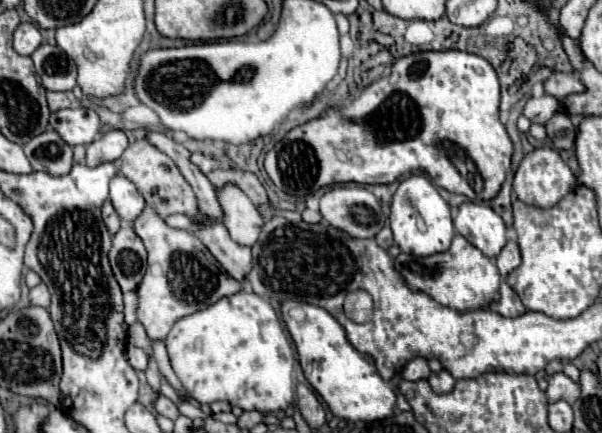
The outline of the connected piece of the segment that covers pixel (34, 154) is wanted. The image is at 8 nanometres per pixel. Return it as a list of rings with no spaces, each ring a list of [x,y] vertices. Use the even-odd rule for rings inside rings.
[[[52,129],[30,139],[30,143],[24,145],[24,153],[30,159],[34,171],[66,175],[72,167],[72,147],[66,145]]]

